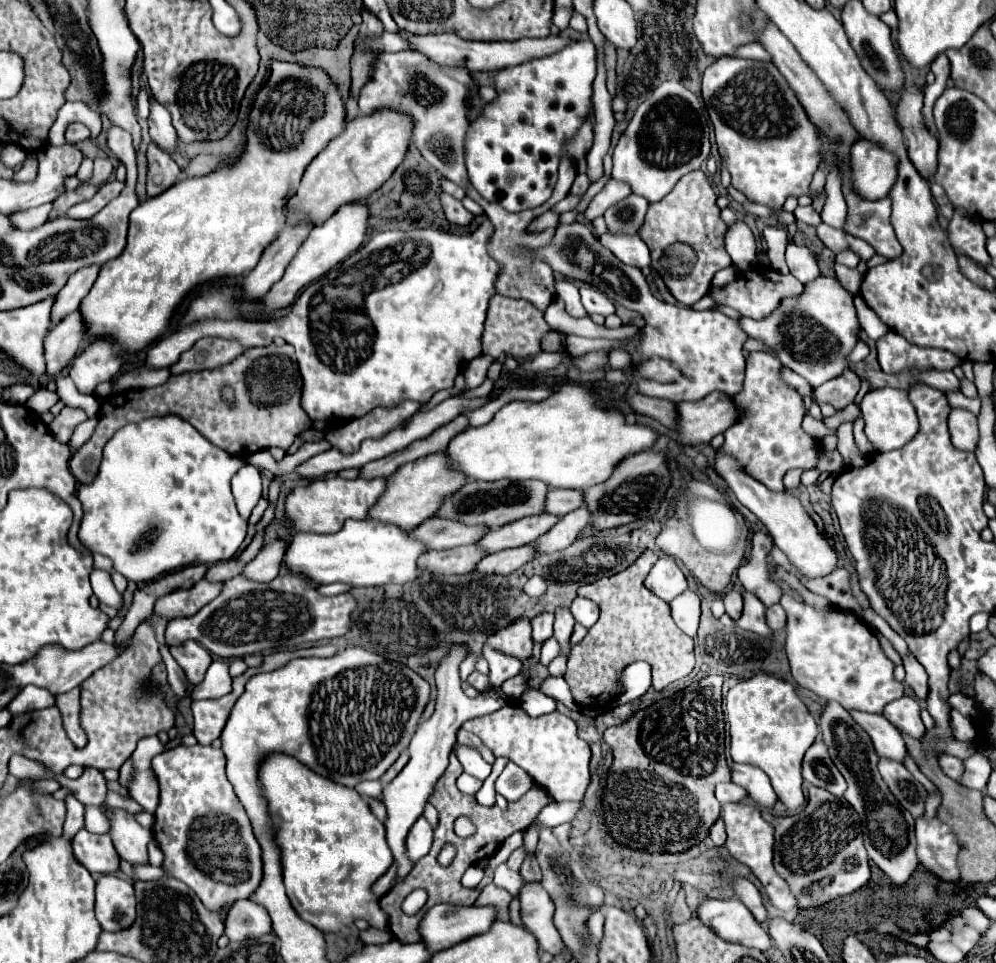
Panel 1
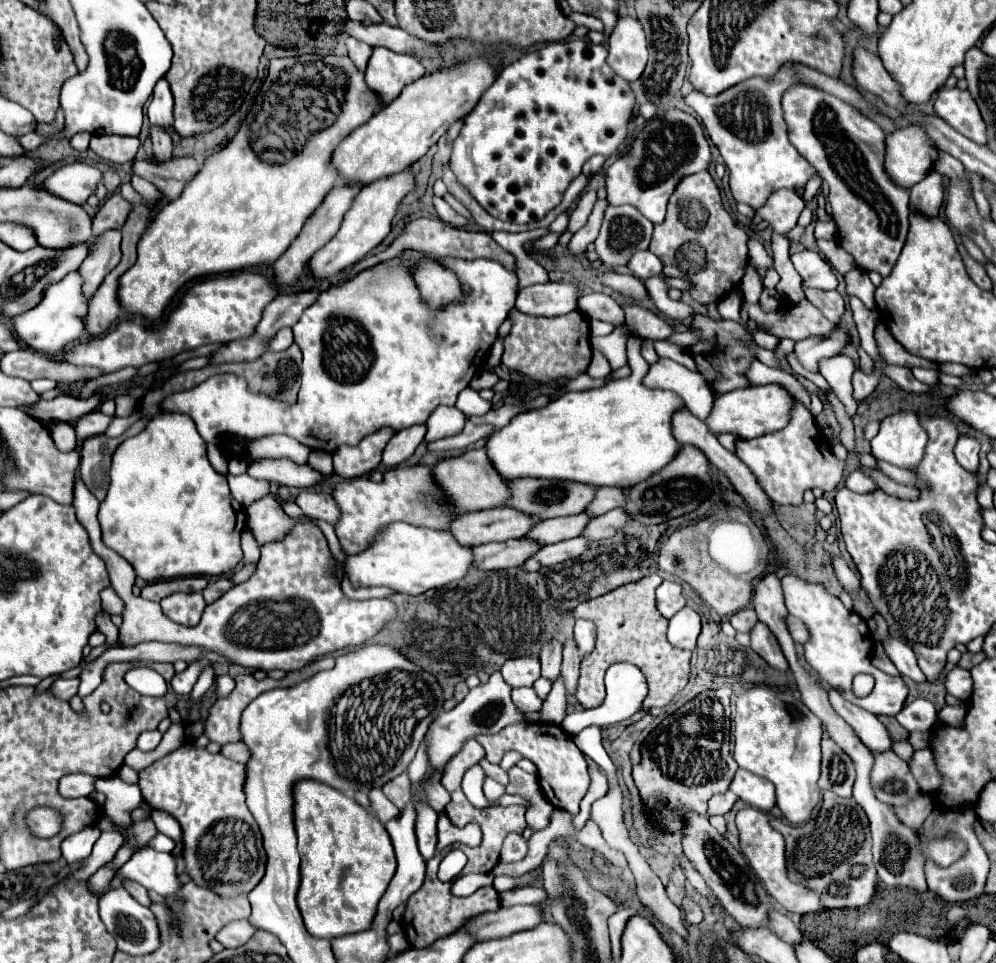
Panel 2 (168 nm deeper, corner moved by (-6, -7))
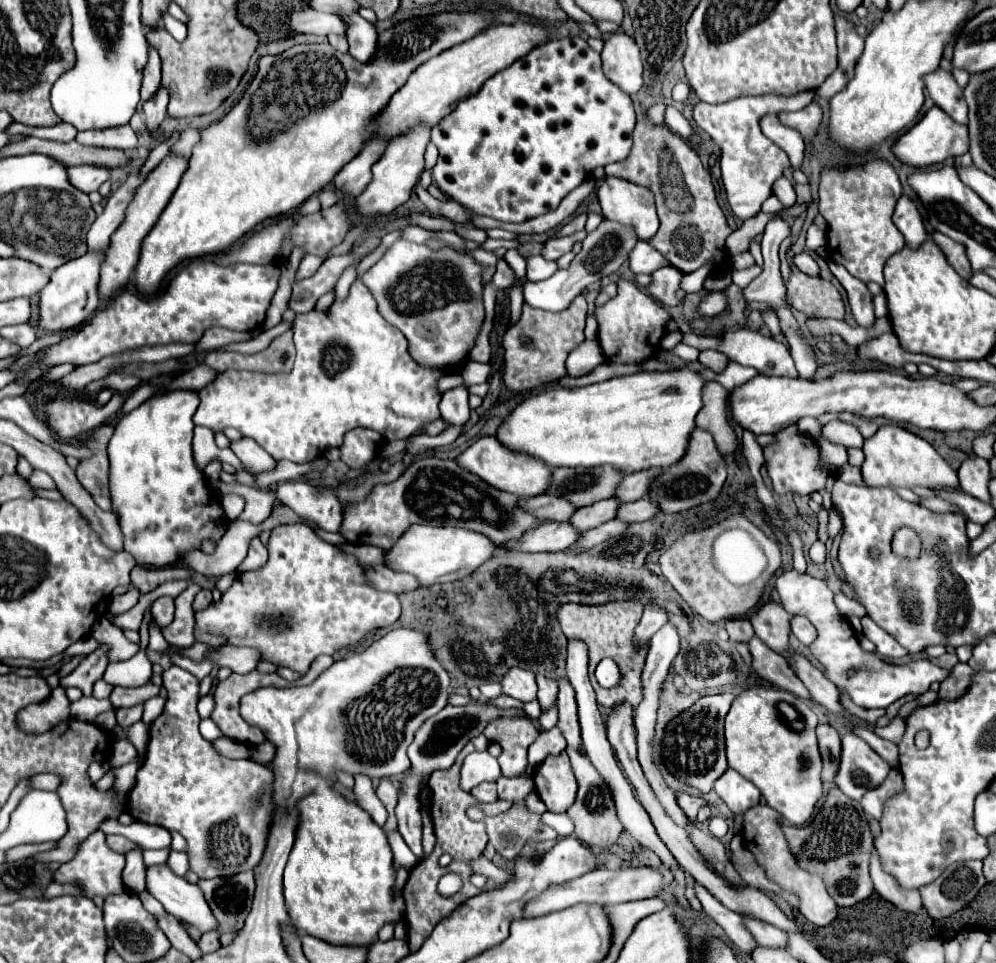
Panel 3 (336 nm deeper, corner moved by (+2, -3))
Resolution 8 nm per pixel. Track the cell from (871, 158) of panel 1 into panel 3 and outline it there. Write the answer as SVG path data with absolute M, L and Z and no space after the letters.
M932 106L914 128L910 128L904 136L898 138L898 142L894 144L892 150L894 150L894 154L902 162L906 162L910 166L916 166L916 168L922 168L922 166L932 166L932 164L944 162L946 158L962 156L964 152L968 152L968 144L970 144L970 140L968 140L968 128L964 124L954 122L938 106Z

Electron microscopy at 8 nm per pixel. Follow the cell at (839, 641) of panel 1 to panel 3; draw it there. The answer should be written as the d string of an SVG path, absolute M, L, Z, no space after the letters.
M796 570L784 572L776 580L776 590L782 600L782 606L790 614L806 616L818 630L818 638L812 642L810 650L812 654L824 664L826 676L838 686L844 688L850 698L864 708L888 708L892 702L906 694L922 694L930 688L932 682L942 682L948 672L930 664L928 660L916 660L902 666L886 664L876 654L864 652L856 640L856 634L850 626L850 622L838 612L834 604L834 594L826 586L824 580L816 580L808 574L798 574Z

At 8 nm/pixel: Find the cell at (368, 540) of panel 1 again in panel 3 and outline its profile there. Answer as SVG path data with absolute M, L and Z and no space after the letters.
M412 526L404 536L386 552L384 564L396 572L408 572L420 580L422 586L456 582L480 568L496 552L496 544L484 534L450 526Z

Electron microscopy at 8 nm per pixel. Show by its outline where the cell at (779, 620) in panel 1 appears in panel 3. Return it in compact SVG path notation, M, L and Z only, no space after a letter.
M794 616L792 618L792 634L802 642L802 644L812 644L816 640L816 628L808 618L804 616Z

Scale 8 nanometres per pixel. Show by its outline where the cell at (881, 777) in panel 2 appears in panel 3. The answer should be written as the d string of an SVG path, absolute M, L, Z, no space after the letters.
M854 734L842 736L840 770L836 786L852 800L860 800L868 790L876 788L890 772L888 762L880 758L862 738Z

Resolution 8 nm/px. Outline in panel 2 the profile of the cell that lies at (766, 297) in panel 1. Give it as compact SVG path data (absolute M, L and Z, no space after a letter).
M804 298L798 304L782 304L778 310L764 310L760 302L756 304L744 304L742 308L748 312L750 320L764 326L766 332L776 336L778 340L790 338L790 340L802 340L812 334L826 334L834 328L830 320L822 316L814 304Z

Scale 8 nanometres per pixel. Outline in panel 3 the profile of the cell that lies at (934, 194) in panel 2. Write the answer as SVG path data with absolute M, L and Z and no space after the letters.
M902 196L898 200L892 220L894 220L896 228L904 234L906 246L910 250L920 248L922 242L928 238L928 232L924 230L924 224L922 224L922 216L920 216L920 212L916 210L914 202L908 196Z

